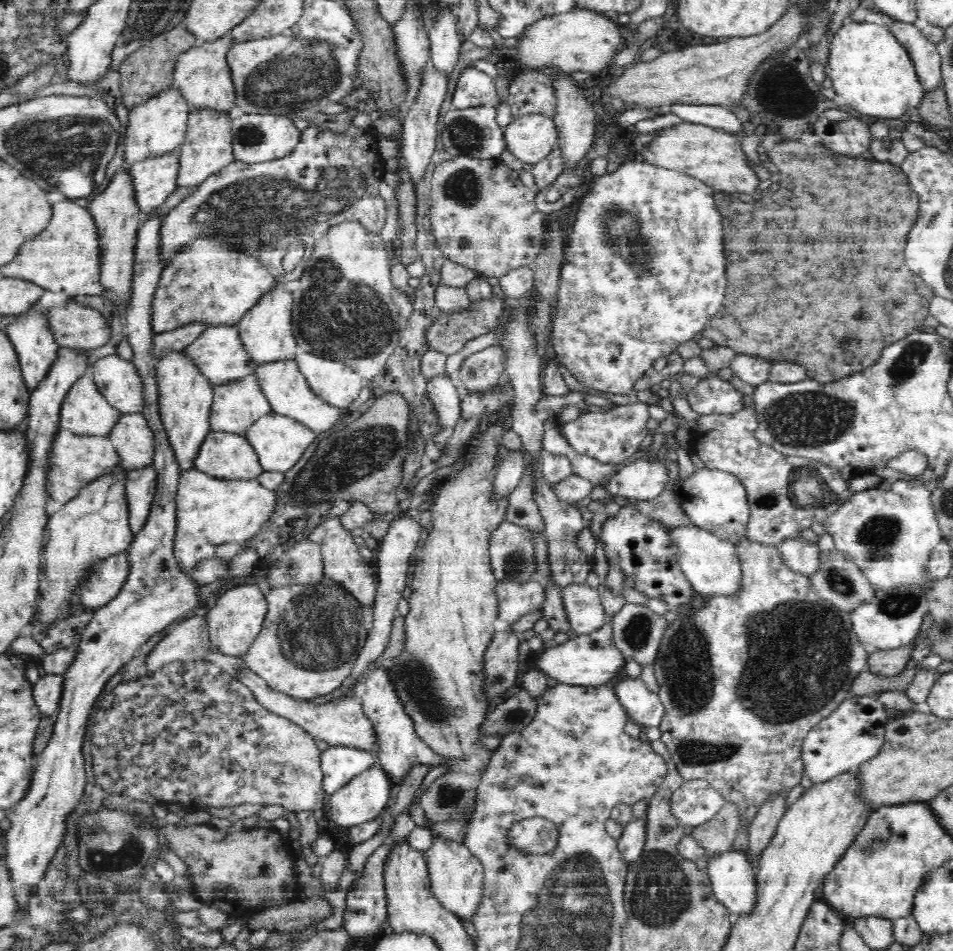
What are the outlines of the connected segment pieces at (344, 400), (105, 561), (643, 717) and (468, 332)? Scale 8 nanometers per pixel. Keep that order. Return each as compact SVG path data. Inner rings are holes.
M298 351L295 355L302 374L310 388L328 404L341 410L349 407L366 381L340 360L316 356L314 353Z
M122 551L96 558L86 566L86 572L76 576L74 597L93 610L112 600L128 576L128 553Z
M624 679L613 689L618 694L629 719L642 727L660 726L666 715L658 694L650 692L640 679Z
M493 294L490 298L472 301L465 311L443 314L434 322L434 326L428 330L430 348L448 355L452 352L458 352L468 340L494 329L501 322L505 308L505 299L500 299Z

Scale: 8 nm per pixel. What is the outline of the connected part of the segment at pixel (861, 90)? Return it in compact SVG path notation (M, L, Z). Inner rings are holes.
M867 20L861 23L848 22L830 40L829 59L826 66L834 90L846 107L858 110L864 116L900 118L910 110L917 110L925 99L925 86L918 76L917 68L904 44L886 27Z

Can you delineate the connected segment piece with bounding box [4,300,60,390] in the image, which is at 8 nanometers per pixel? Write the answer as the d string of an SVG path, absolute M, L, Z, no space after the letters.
M36 300L34 304L30 305L28 310L12 316L11 324L4 328L4 332L8 334L10 341L14 343L26 386L30 390L36 388L40 378L48 372L48 368L50 368L50 364L60 347L52 327L50 327L50 319L47 315L49 312L49 308L45 308Z

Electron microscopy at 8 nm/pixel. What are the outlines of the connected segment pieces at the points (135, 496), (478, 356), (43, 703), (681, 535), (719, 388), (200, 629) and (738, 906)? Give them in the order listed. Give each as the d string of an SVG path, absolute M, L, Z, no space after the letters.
M148 464L142 468L129 469L126 490L129 498L130 524L136 534L146 522L158 484L158 468Z
M500 344L482 348L464 359L459 378L467 390L486 390L504 377L507 352Z
M66 672L46 673L34 684L34 699L42 710L42 715L52 715L60 705L66 684Z
M698 526L678 527L673 532L673 537L677 542L678 562L692 586L701 595L731 597L742 588L743 570L736 544L729 540L722 540L713 532Z
M713 375L700 378L686 397L692 410L700 415L729 415L751 405L751 399L728 380Z
M194 615L174 625L146 658L147 674L172 660L198 660L209 651L209 624L205 616Z
M741 850L714 855L707 866L714 896L730 911L734 919L753 915L757 903L757 871Z

